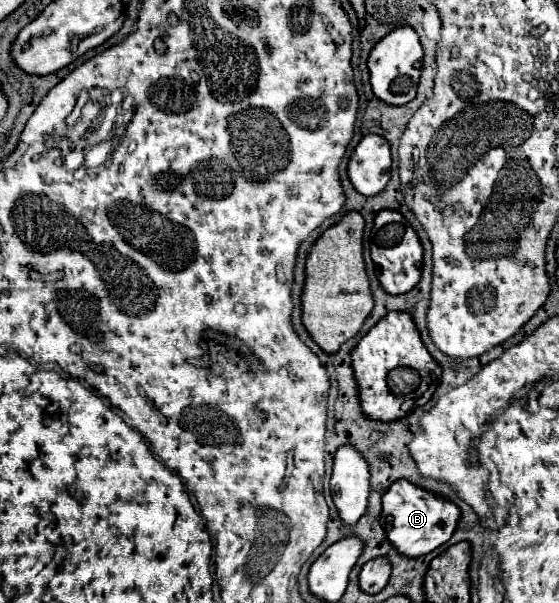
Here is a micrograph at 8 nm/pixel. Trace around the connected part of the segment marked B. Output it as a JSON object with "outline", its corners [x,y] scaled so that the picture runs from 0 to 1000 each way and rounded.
{"outline":[[[708,798],[694,818],[683,824],[680,871],[687,874],[691,894],[723,924],[755,924],[791,900],[798,900],[823,861],[823,844],[805,831],[794,831],[730,798]]]}

